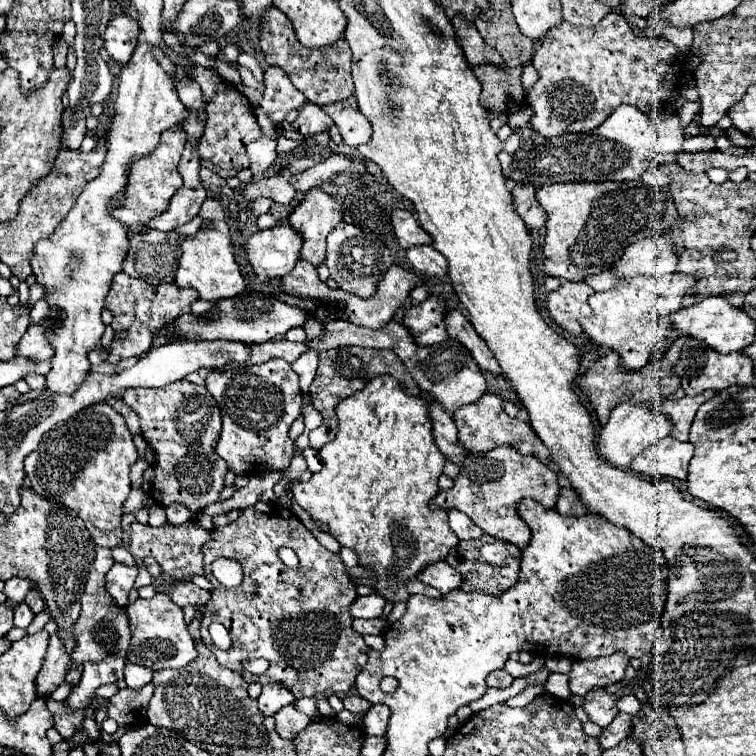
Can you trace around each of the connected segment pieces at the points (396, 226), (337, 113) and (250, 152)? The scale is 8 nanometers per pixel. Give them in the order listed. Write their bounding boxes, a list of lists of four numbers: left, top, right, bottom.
[[391,210,433,248],[323,102,371,146],[247,136,277,178]]

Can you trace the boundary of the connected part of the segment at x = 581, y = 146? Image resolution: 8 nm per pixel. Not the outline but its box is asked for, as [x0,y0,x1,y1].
[511,106,685,186]

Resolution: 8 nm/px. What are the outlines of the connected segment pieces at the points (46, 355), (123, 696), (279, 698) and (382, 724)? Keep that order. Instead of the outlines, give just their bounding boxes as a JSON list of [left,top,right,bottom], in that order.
[[17,320,55,360],[107,684,153,726],[259,684,295,716],[365,704,389,736]]

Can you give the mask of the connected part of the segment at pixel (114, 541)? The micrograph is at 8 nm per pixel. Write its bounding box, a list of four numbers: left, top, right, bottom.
[25,402,137,548]

